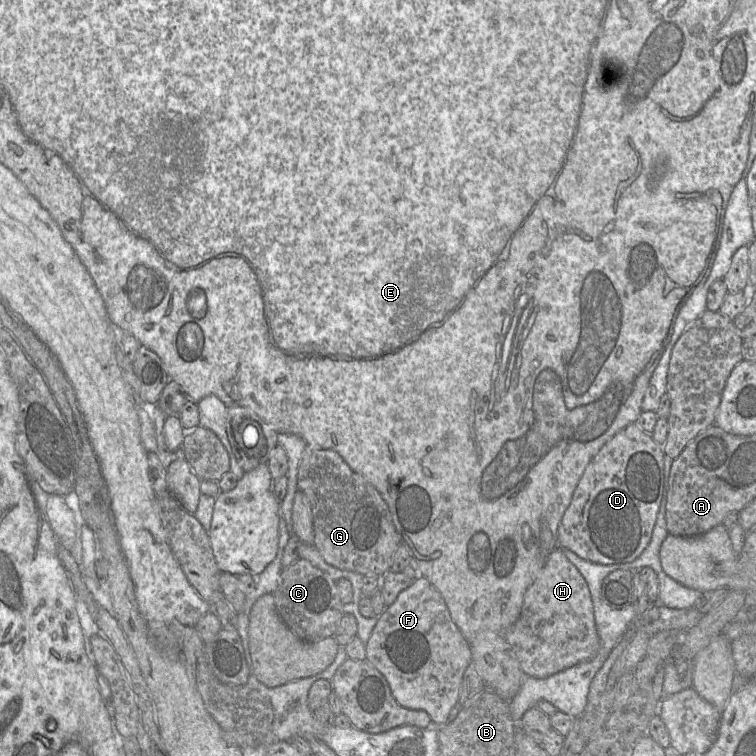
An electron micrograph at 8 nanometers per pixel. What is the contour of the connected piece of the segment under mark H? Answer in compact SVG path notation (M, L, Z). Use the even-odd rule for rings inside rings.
M559 547L555 549L547 558L547 561L542 568L537 580L526 590L524 595L524 602L522 609L517 621L512 625L512 627L504 633L506 641L509 643L511 649L513 650L516 658L519 661L521 669L525 676L531 676L535 678L547 678L553 674L561 672L567 668L577 665L581 662L587 661L594 657L599 647L599 638L596 630L593 603L590 595L588 585L579 572L579 570L567 559L562 549Z

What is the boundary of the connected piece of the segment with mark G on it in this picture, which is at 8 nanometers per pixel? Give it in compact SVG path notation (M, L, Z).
M306 445L297 474L298 490L310 504L314 542L324 560L332 566L366 575L383 576L390 571L392 559L402 539L391 519L388 506L377 489L355 472L336 451Z

